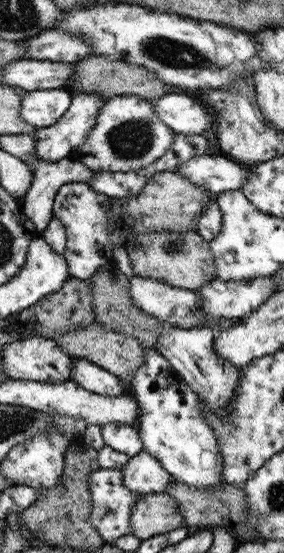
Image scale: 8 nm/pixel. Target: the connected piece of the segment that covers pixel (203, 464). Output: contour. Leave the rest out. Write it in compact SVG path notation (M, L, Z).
M153 346L145 347L145 363L136 371L132 384L134 386L134 400L140 410L136 428L140 440L142 440L143 450L148 452L152 458L156 458L162 468L178 482L196 488L208 488L221 484L223 482L222 456L218 450L219 445L216 444L216 436L214 436L212 428L206 424L204 414L200 410L198 395Z

